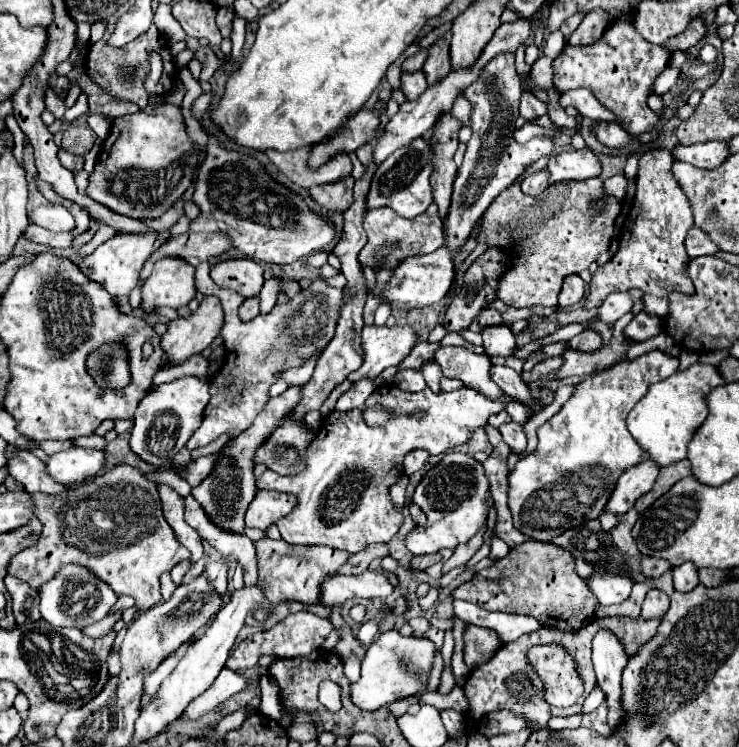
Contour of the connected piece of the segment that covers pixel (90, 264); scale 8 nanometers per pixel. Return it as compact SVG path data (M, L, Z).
M146 230L146 232L134 232L134 234L116 234L102 246L98 246L90 256L86 256L82 270L88 274L88 278L100 282L114 298L120 294L130 294L130 290L138 284L140 272L144 268L144 262L154 252L154 242L158 240L160 232Z

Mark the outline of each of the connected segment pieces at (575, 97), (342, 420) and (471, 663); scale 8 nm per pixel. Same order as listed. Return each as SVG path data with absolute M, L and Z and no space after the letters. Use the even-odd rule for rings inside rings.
M578 88L578 90L570 90L570 92L564 92L560 94L560 100L558 104L562 108L566 106L574 106L578 108L578 112L590 120L616 120L616 116L612 112L608 112L596 98L590 90L584 90L584 88Z
M384 384L376 388L368 396L366 406L376 406L376 404L384 406L396 414L394 420L390 420L386 426L370 428L364 424L360 408L348 410L336 420L334 426L330 426L328 432L326 428L320 428L316 440L312 440L312 444L308 446L308 452L306 452L308 468L302 474L280 476L274 470L266 470L256 480L260 490L278 490L284 494L292 494L298 500L294 510L276 522L282 534L282 540L290 544L308 544L308 546L326 544L330 548L340 548L346 552L360 552L368 544L374 544L374 542L390 542L404 522L404 516L400 512L394 512L394 506L388 494L388 488L402 474L404 454L414 448L424 448L430 454L442 454L446 450L452 450L454 446L468 442L476 428L484 426L492 414L498 414L502 410L502 402L504 400L490 400L482 394L476 394L476 390L466 388L466 386L452 390L448 394L434 394L430 388L422 392L404 392L396 384ZM416 410L424 410L426 416L422 420L408 418Z
M466 626L464 642L464 662L470 670L488 662L488 658L492 658L492 654L502 646L502 640L494 630L480 626Z

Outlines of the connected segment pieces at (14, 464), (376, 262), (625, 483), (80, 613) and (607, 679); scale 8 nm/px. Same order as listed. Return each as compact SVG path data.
M28 450L14 454L6 466L8 466L10 476L14 476L18 482L22 482L28 492L44 492L44 494L56 494L56 496L70 492L68 486L50 478L46 472L46 464L40 462Z
M438 206L428 208L428 216L416 216L414 220L398 216L392 208L374 208L364 216L364 230L368 234L368 244L358 254L358 260L366 266L378 268L396 268L404 258L412 254L428 254L444 244L442 222L438 218Z
M644 460L638 466L628 468L620 476L620 482L616 482L616 490L612 492L612 498L608 500L606 510L612 514L628 512L640 496L644 496L652 490L652 486L658 478L658 472L660 472L660 468L652 460Z
M72 564L62 568L56 574L56 578L52 578L40 588L40 598L42 598L40 602L42 618L52 626L62 626L62 628L84 628L86 624L92 624L104 618L110 606L118 600L116 594L112 594L112 588L100 582L92 572Z
M602 628L592 640L592 664L598 678L598 686L608 698L608 724L614 730L622 718L620 710L620 676L628 662L628 652L622 640L612 632Z

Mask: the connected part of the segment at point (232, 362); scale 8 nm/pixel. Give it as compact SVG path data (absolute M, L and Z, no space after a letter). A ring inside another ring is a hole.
M208 262L196 266L196 290L200 290L206 296L208 294L218 296L222 302L224 326L222 326L220 336L224 338L224 346L226 346L226 364L209 382L210 400L204 411L202 426L192 434L192 438L186 444L190 451L216 440L218 436L226 432L230 432L230 436L236 436L242 430L246 430L254 422L254 418L260 414L260 410L264 408L268 400L268 388L274 384L274 374L284 368L296 366L296 362L300 362L302 358L324 349L330 342L330 338L334 336L340 318L340 290L330 288L322 280L318 280L308 290L302 290L294 300L274 306L274 310L268 316L264 318L260 316L250 322L240 322L238 318L238 306L244 302L244 298L240 298L238 294L232 294L230 290L216 286L214 280L210 278ZM310 298L316 298L320 302L320 310L324 310L324 324L320 326L318 332L314 332L312 338L302 336L300 340L288 334L288 322L290 318L300 314L302 306Z

